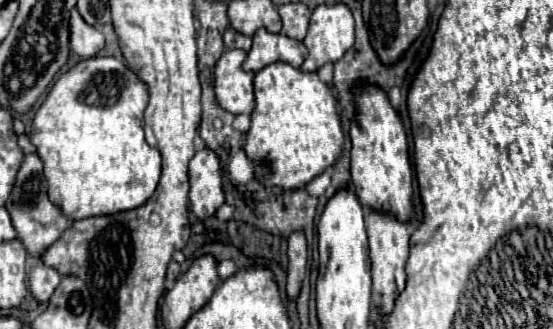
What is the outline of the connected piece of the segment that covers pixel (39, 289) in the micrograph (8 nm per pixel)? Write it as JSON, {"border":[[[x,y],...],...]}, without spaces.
{"border":[[[34,262],[30,272],[28,272],[28,280],[30,280],[30,292],[32,292],[32,296],[38,302],[48,302],[52,292],[60,284],[60,274],[54,268],[44,266],[42,262]]]}

